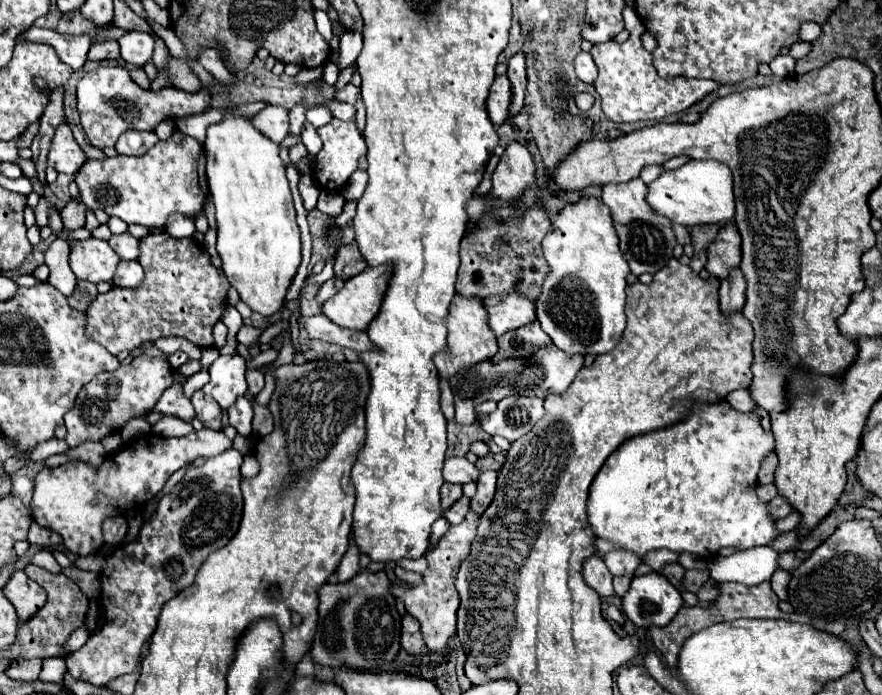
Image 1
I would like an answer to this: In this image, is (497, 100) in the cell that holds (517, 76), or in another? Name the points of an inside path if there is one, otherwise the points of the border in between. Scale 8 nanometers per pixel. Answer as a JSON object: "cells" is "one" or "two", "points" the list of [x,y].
{"cells":"two","points":[[506,74],[506,77],[508,77],[508,79],[510,80],[510,85],[512,88],[512,100],[510,101],[510,106],[508,107],[508,121]]}

